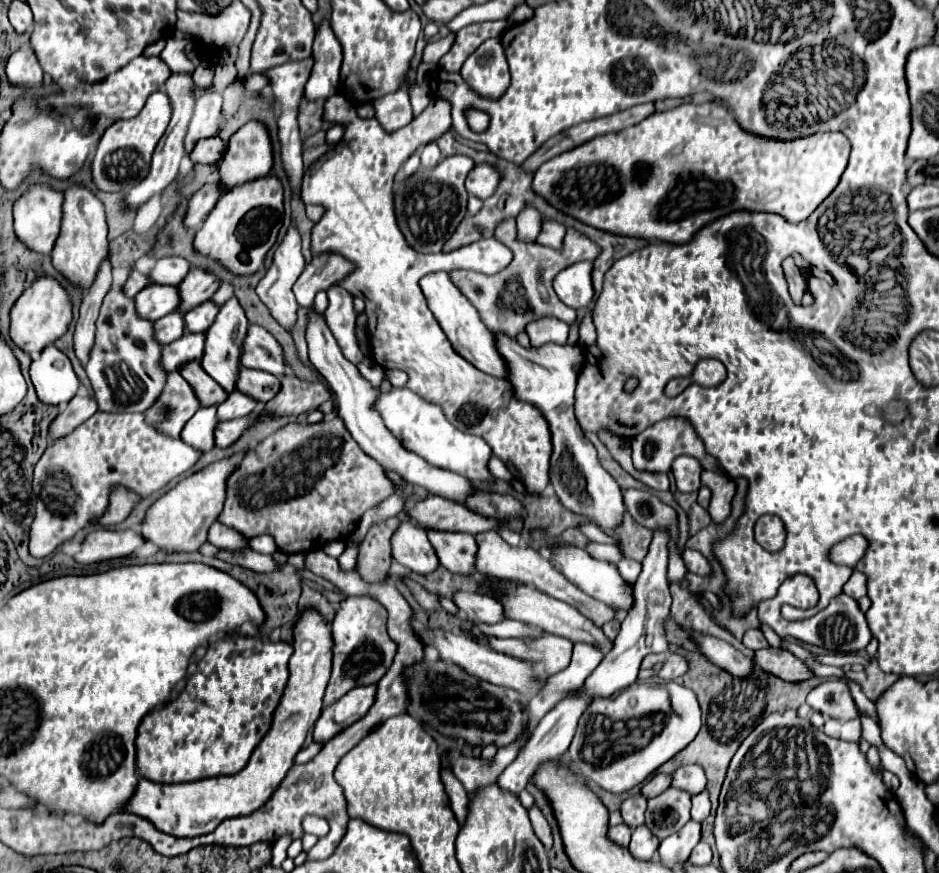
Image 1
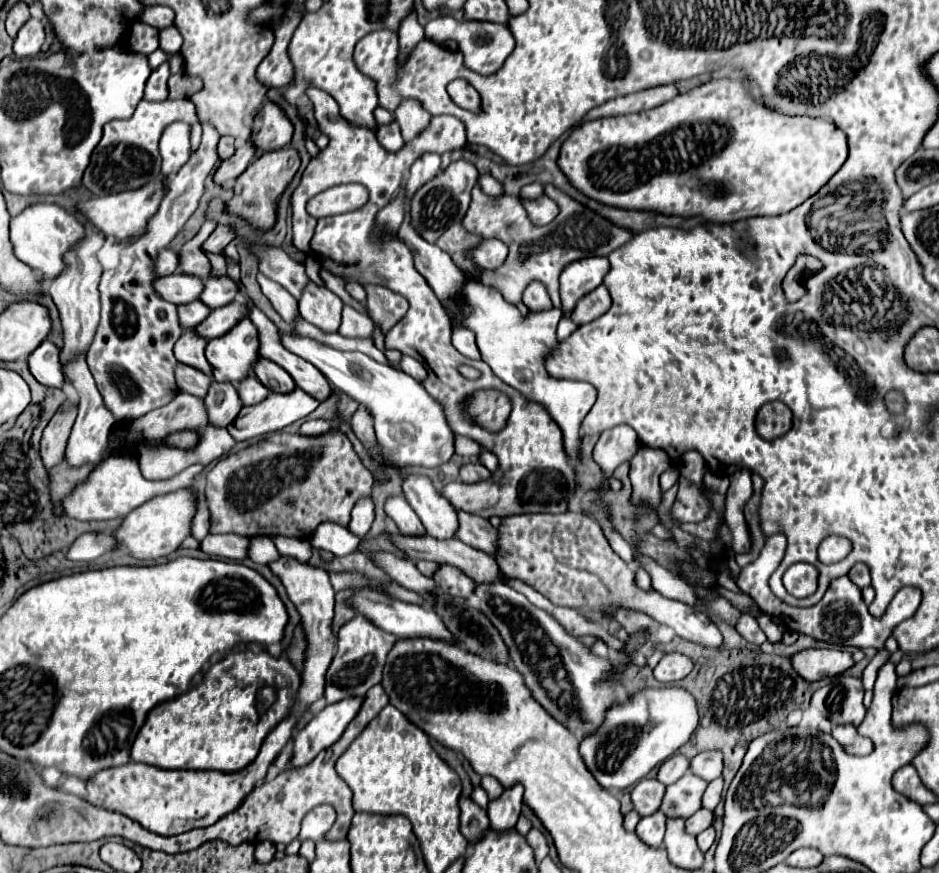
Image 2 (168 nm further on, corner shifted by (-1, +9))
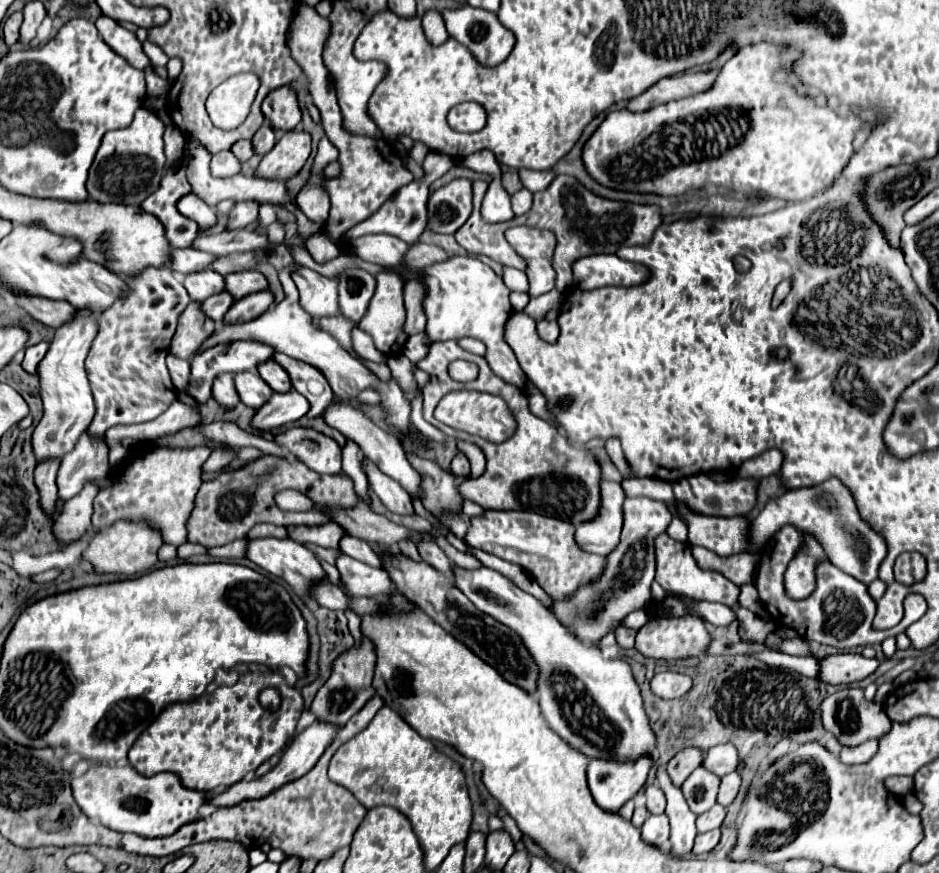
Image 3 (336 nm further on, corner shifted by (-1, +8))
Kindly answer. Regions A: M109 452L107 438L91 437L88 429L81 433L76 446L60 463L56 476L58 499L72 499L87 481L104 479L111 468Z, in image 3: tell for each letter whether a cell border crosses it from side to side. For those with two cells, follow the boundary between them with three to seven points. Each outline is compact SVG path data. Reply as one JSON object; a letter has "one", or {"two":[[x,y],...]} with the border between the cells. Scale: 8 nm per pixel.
{"A":"one"}

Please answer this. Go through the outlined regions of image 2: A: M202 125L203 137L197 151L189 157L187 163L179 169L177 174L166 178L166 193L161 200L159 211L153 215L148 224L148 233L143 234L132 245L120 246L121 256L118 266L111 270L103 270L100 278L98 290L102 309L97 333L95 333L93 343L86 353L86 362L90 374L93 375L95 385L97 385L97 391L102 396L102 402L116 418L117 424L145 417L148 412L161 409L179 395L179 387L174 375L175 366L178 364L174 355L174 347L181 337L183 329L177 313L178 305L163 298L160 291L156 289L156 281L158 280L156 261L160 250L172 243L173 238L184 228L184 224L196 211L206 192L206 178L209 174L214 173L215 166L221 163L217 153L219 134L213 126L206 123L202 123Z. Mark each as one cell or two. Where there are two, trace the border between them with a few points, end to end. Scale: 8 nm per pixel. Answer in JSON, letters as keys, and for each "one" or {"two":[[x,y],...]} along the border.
{"A":"one"}

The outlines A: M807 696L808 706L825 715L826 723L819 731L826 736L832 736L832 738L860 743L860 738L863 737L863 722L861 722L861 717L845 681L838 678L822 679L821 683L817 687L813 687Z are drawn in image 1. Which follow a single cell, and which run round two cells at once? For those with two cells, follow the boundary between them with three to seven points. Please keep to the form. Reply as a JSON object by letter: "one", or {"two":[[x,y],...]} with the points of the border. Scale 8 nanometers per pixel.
{"A":{"two":[[858,716],[848,720],[833,718],[829,715],[825,717]]}}

